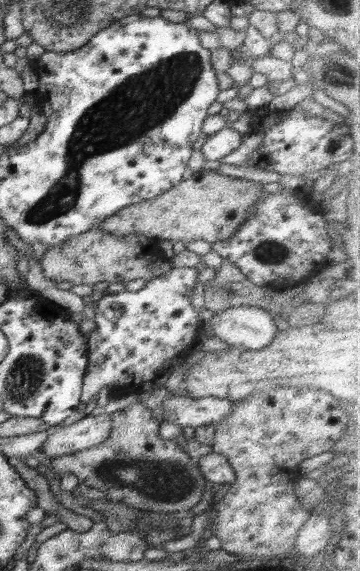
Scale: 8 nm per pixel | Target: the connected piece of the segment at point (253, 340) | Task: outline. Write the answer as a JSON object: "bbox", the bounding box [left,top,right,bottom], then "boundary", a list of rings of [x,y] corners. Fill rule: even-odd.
{"bbox":[209,306,282,351],"boundary":[[[249,306],[224,309],[209,322],[214,337],[232,347],[253,351],[267,347],[282,327],[268,311]]]}

